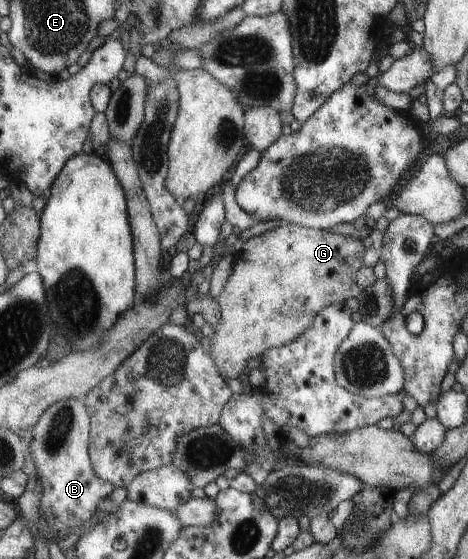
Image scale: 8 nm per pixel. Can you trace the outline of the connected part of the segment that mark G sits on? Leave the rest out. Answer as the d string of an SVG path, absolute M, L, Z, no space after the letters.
M281 222L274 229L242 242L233 262L233 270L217 298L220 308L219 322L211 339L204 341L205 347L211 351L210 356L219 374L237 378L245 368L247 358L260 356L264 350L294 341L307 330L311 321L327 305L351 297L357 298L359 286L355 282L355 272L361 266L361 256L363 245L359 238L305 228L295 223Z

